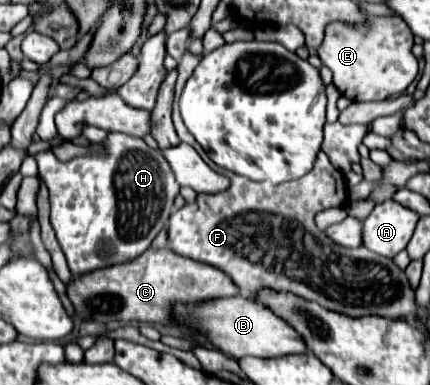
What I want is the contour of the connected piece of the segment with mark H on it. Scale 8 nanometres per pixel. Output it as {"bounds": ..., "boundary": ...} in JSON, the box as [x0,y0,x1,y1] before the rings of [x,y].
{"bounds":[34,133,180,275],"boundary":[[[110,133],[104,147],[104,157],[84,155],[68,163],[60,163],[52,151],[34,155],[50,191],[50,223],[72,275],[142,255],[166,225],[180,189],[162,151],[148,147],[144,139]]]}

